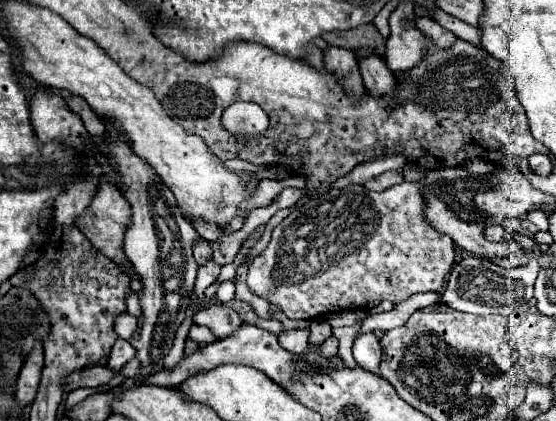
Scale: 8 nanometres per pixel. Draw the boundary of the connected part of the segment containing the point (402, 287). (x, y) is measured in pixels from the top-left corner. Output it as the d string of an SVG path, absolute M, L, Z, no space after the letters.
M415 182L397 184L385 192L369 192L359 184L333 188L325 198L305 202L273 230L263 254L249 262L247 284L257 296L279 304L287 318L315 318L341 310L371 310L383 300L397 304L417 292L441 292L443 280L455 260L455 246L449 236L439 234L423 220L423 208L421 186Z

